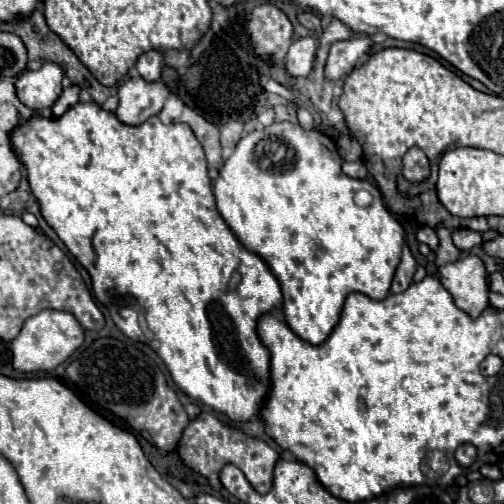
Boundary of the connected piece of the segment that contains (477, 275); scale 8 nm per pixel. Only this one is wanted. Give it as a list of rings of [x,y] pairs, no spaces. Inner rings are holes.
[[[470,254],[466,258],[440,266],[438,280],[452,294],[456,306],[470,316],[480,316],[480,312],[488,306],[486,266],[478,256]]]

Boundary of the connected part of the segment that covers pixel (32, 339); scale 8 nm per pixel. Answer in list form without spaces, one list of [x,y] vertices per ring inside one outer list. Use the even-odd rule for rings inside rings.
[[[40,310],[38,314],[30,316],[24,324],[20,334],[12,340],[12,366],[20,372],[50,372],[58,364],[66,362],[70,354],[80,348],[84,342],[84,330],[74,318],[72,312],[64,310]]]

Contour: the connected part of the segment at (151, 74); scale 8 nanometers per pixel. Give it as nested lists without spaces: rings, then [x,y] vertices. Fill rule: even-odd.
[[[150,50],[150,52],[142,54],[142,56],[138,58],[136,70],[138,70],[138,74],[140,74],[146,82],[156,82],[156,80],[160,80],[162,54],[156,52],[156,50]]]

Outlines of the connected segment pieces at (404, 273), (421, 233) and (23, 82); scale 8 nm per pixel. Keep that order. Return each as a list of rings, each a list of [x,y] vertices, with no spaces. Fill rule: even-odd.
[[[404,244],[402,248],[402,260],[396,268],[396,276],[392,280],[392,292],[404,292],[412,284],[412,276],[416,272],[416,260],[410,252],[410,248]]]
[[[428,226],[418,228],[416,238],[418,238],[418,242],[424,242],[424,244],[428,244],[432,250],[436,250],[436,232],[434,232],[432,228],[428,228]]]
[[[44,62],[40,70],[24,72],[16,80],[16,96],[22,104],[26,104],[30,110],[36,110],[40,114],[48,114],[44,110],[50,110],[52,104],[62,94],[62,66],[54,62]]]

